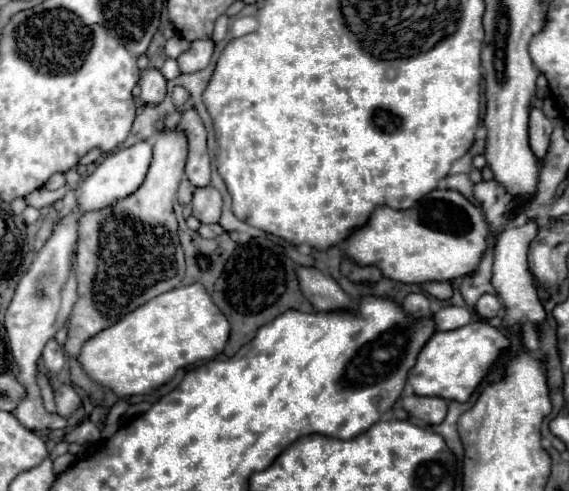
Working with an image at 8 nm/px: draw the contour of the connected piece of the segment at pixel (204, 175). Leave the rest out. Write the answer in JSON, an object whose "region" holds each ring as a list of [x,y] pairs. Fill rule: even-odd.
{"region":[[[185,110],[179,122],[179,130],[183,130],[189,138],[189,158],[185,166],[185,174],[193,186],[209,186],[211,178],[211,160],[207,152],[207,132],[201,124],[195,110]]]}

